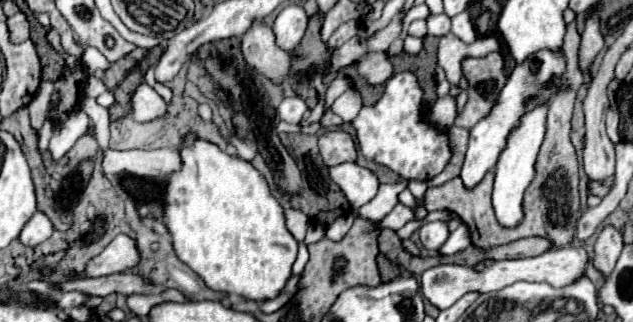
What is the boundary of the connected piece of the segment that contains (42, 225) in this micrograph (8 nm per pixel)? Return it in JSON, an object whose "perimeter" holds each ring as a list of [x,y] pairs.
{"perimeter":[[[37,212],[31,216],[31,220],[23,226],[21,234],[19,234],[19,242],[25,246],[37,246],[41,242],[45,242],[51,234],[53,234],[53,224],[49,222],[49,218],[43,212]]]}

